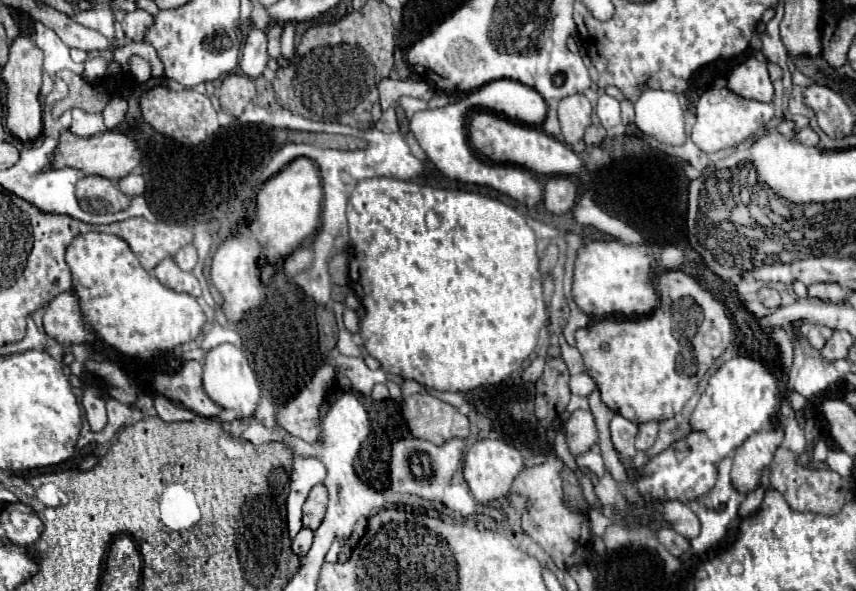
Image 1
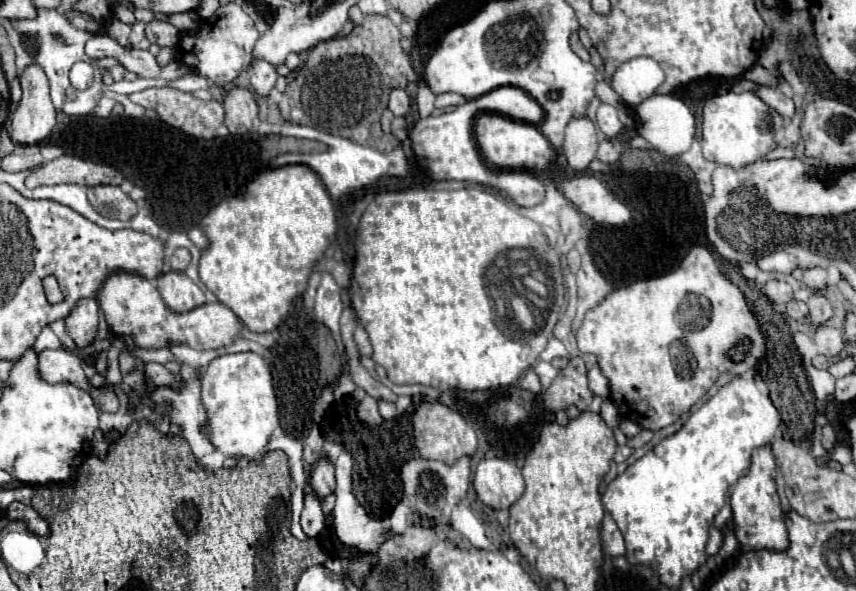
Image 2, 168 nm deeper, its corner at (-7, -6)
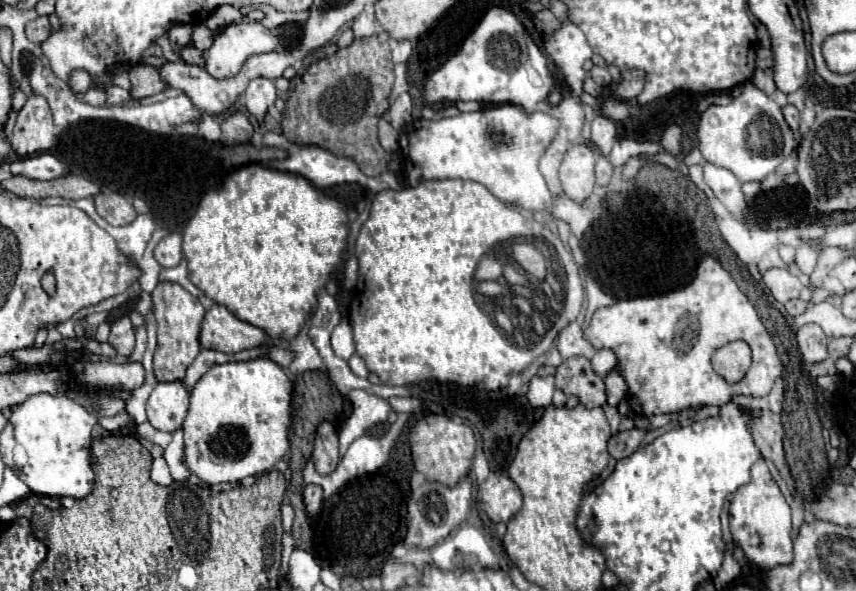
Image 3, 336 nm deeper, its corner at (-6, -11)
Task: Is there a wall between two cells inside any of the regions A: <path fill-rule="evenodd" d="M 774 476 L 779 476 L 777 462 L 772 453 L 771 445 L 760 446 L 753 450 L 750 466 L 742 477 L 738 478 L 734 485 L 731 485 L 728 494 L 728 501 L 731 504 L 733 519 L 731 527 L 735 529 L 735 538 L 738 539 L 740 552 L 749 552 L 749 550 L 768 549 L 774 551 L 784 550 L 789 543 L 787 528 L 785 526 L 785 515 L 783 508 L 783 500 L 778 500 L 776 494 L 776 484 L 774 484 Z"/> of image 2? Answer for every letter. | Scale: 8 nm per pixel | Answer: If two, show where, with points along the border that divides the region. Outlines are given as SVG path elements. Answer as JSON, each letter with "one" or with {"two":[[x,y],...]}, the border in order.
{"A":"one"}

